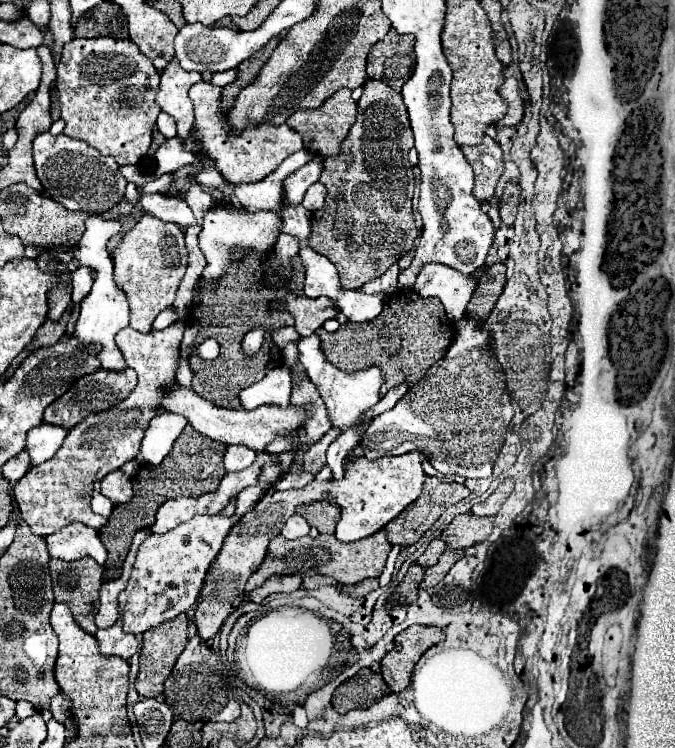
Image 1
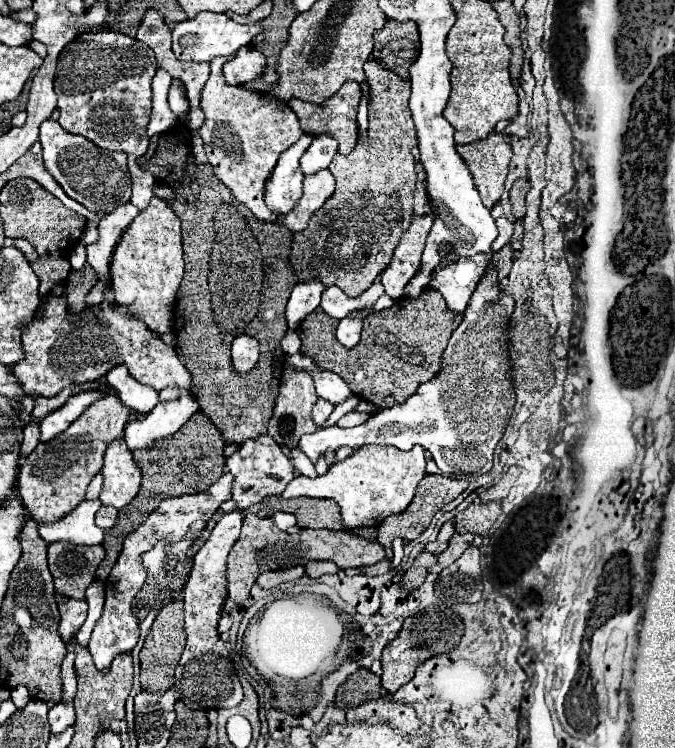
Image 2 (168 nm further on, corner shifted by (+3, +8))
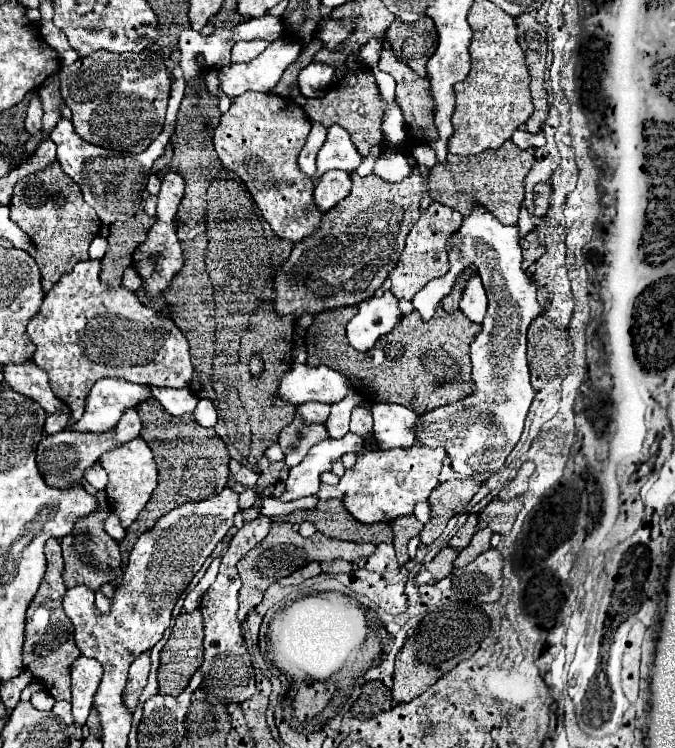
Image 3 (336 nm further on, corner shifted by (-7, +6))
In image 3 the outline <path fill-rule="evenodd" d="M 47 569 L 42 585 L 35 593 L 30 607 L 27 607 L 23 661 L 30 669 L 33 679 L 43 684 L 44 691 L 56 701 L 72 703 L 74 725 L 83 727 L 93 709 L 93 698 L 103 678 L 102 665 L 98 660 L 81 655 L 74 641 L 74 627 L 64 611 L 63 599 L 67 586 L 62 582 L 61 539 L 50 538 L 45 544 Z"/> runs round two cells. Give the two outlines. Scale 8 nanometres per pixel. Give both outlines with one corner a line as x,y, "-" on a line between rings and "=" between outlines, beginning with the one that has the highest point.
61,539
47,540
44,552
47,560
45,576
30,607
27,607
23,661
25,669
30,669
33,679
43,684
45,692
56,701
71,702
71,666
81,653
74,641
73,624
66,616
63,607
67,586
62,582
64,564
62,564
=
79,656
71,666
71,703
74,725
83,727
93,709
93,698
103,678
98,660

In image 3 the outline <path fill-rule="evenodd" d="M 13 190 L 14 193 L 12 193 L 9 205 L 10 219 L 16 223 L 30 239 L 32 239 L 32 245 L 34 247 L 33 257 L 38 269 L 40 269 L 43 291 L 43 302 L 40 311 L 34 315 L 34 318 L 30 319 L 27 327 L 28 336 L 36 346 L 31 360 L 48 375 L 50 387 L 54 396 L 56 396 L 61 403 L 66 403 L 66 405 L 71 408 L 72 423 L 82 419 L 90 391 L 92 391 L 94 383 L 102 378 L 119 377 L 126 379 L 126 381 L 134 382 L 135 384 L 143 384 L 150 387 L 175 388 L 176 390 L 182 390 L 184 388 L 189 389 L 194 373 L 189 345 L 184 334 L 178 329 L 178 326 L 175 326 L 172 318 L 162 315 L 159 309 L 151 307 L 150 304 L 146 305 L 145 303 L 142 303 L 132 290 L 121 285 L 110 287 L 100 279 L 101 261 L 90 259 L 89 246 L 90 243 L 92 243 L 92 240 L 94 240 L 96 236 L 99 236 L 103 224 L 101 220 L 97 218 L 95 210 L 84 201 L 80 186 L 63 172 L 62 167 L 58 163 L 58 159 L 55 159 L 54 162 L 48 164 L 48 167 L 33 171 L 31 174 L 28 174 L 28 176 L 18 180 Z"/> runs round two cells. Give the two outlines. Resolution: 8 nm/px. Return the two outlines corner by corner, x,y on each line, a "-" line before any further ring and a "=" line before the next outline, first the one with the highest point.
58,159
18,180
13,190
10,219
32,239
33,257
40,269
43,295
46,295
76,263
90,259
90,243
99,236
103,224
84,201
80,186
63,172
=
87,259
76,263
70,272
63,274
63,276
60,277
60,280
58,280
58,282
52,286
52,289
50,289
46,295
43,295
43,302
40,307
40,311
34,315
34,318
30,319
27,327
28,336
32,339
32,342
36,346
31,360
34,361
36,366
39,366
40,369
44,370
46,375
48,375
50,387
54,396
56,396
56,398
58,398
61,403
66,403
66,405
71,408
72,423
78,422
78,420
82,419
88,396
90,395
90,391
92,391
94,383
97,380
107,377
119,377
126,379
126,381
134,382
135,384
182,390
184,388
190,388
189,386
191,385
191,380
194,373
194,366
191,362
191,354
189,351
188,342
184,334
182,334
180,329
178,329
178,326
175,326
172,318
162,315
159,309
151,307
150,304
146,305
145,303
142,303
141,300
138,299
138,296
136,296
135,292
132,290
127,289
121,285
116,287
110,287
106,285
105,282
102,282
100,276
101,261

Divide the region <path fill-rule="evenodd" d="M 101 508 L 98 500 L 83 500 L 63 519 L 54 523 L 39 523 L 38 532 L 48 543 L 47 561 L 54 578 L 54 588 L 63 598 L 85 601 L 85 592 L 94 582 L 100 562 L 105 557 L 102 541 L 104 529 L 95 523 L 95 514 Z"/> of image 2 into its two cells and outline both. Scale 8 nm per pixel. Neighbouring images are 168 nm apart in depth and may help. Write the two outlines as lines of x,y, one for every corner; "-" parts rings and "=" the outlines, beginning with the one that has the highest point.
99,499
83,500
63,519
54,523
39,523
38,532
47,543
102,545
104,529
95,523
95,514
99,508
101,508
=
48,543
47,561
56,593
63,598
85,601
86,589
94,582
104,557
102,545

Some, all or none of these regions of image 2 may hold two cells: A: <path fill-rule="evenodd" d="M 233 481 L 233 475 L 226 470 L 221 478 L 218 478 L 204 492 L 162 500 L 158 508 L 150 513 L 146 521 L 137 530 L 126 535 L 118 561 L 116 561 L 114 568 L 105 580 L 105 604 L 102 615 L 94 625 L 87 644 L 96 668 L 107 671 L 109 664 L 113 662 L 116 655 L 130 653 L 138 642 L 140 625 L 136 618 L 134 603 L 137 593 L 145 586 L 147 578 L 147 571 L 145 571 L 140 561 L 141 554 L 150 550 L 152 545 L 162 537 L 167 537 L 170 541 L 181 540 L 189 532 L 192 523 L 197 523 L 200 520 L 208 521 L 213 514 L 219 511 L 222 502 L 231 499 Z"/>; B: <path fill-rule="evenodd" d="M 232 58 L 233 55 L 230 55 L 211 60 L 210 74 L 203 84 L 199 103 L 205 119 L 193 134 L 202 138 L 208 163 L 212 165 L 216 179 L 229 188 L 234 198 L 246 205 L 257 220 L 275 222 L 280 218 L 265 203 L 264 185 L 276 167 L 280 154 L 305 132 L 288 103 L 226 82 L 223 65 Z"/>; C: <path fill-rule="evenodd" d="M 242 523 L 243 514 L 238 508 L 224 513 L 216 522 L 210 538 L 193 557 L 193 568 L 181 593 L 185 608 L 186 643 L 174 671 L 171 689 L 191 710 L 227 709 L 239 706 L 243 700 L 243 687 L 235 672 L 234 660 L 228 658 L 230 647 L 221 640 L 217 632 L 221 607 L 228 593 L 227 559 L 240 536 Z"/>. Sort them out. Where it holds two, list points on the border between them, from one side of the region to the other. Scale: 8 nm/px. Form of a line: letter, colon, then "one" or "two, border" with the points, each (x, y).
A: one
B: one
C: one

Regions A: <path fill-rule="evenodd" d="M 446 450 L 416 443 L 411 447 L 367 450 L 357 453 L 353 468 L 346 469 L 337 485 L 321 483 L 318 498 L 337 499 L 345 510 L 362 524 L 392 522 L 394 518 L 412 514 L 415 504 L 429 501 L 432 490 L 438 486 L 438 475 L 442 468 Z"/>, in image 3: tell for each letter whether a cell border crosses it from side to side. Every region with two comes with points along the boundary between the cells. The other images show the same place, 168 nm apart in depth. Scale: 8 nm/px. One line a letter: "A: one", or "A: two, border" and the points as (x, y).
A: one

